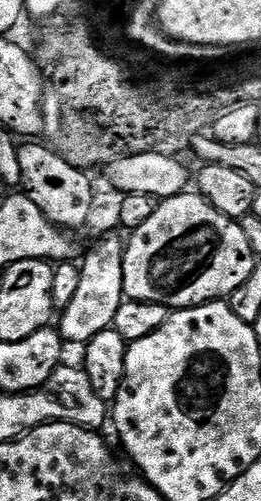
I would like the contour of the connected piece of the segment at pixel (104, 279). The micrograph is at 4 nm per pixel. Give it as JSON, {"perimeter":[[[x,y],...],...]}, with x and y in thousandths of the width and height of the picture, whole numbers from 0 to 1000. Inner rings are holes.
{"perimeter":[[[418,469],[406,477],[387,477],[326,509],[326,519],[307,519],[303,531],[303,577],[287,583],[287,593],[272,599],[272,609],[241,615],[226,629],[226,659],[238,679],[253,687],[299,685],[322,689],[352,681],[368,669],[421,659],[441,641],[441,625],[456,609],[471,603],[479,579],[471,577],[471,513],[479,511],[479,485],[448,479],[441,471]]]}

